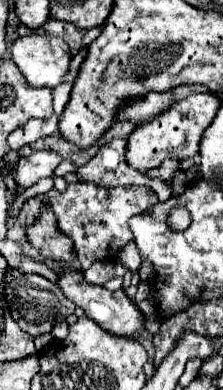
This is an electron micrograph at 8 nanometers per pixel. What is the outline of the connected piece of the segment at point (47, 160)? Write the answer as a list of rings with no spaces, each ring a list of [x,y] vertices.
[[[34,151],[28,157],[22,157],[22,163],[18,163],[18,187],[28,189],[34,183],[38,183],[42,177],[52,177],[54,169],[62,161],[60,153],[56,151]]]

